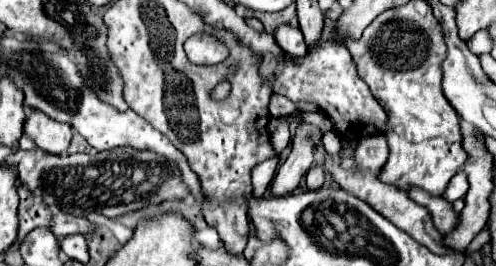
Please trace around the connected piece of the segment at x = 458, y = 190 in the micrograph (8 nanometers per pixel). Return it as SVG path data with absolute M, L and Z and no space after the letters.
M459 170L459 172L455 174L455 178L451 178L451 182L449 182L449 186L447 186L447 194L443 194L443 198L449 200L449 202L455 202L455 200L463 198L463 196L467 194L467 190L469 190L467 174L465 174L463 170Z

